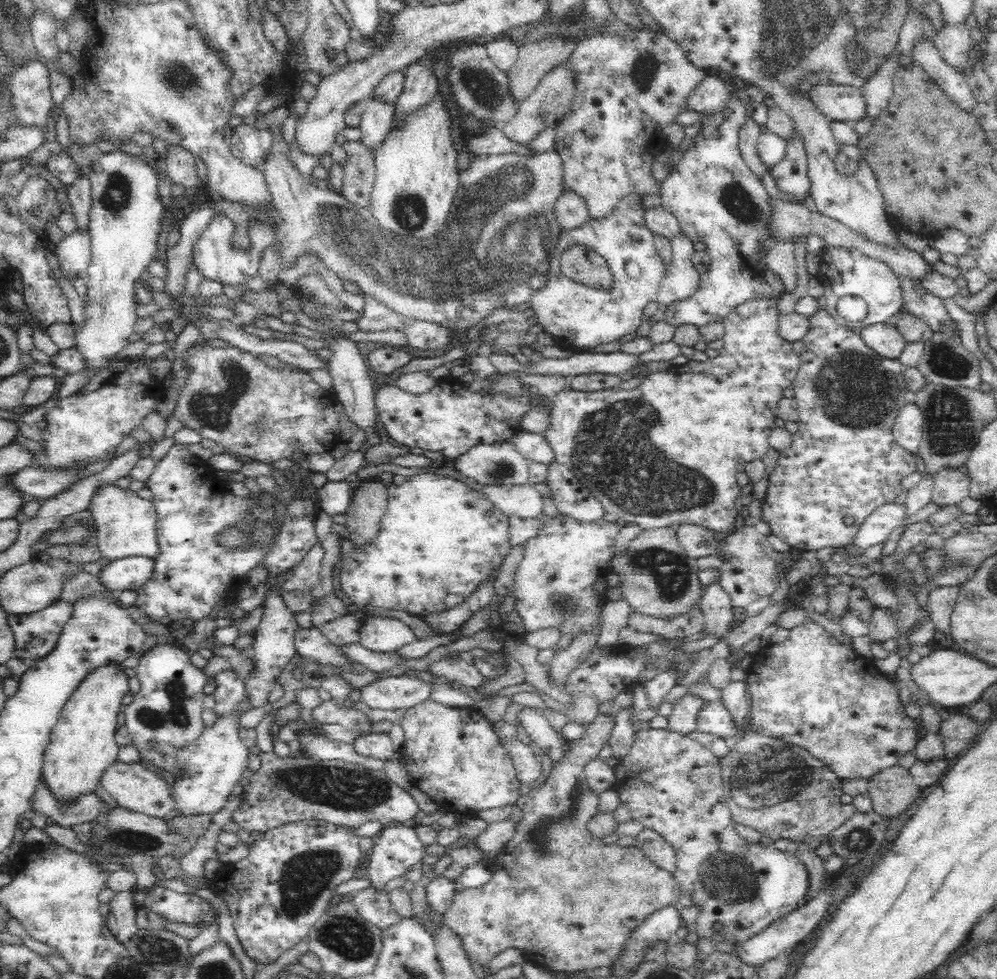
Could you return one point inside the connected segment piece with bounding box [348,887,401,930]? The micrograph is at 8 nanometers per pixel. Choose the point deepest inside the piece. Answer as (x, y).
(374, 906)

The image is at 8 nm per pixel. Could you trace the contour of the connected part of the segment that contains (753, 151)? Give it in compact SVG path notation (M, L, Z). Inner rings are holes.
M748 117L739 132L739 149L748 169L758 177L761 182L762 176L770 170L757 151L757 142L760 134L760 125L752 117Z

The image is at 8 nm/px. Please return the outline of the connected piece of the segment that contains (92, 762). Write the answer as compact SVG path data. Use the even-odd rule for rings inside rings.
M104 664L90 670L74 686L60 710L58 722L52 726L49 742L44 747L41 774L58 800L72 800L95 791L102 774L117 760L119 745L115 742L115 734L122 699L130 690L128 678L131 673L119 664Z

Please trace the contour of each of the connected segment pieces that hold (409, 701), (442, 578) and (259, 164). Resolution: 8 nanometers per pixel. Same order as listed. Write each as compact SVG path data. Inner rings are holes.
M391 676L377 679L361 688L360 700L368 708L409 709L430 700L431 683L414 676Z
M422 472L407 477L401 485L386 484L388 508L381 518L376 538L366 544L356 544L342 538L342 566L338 586L342 594L359 607L371 605L381 609L402 610L410 614L440 612L452 608L484 582L494 564L504 561L510 552L508 543L508 515L492 504L481 492L471 489L456 478Z
M243 123L234 127L230 143L230 152L246 165L264 169L266 153L273 142L271 129L257 129L254 125Z

